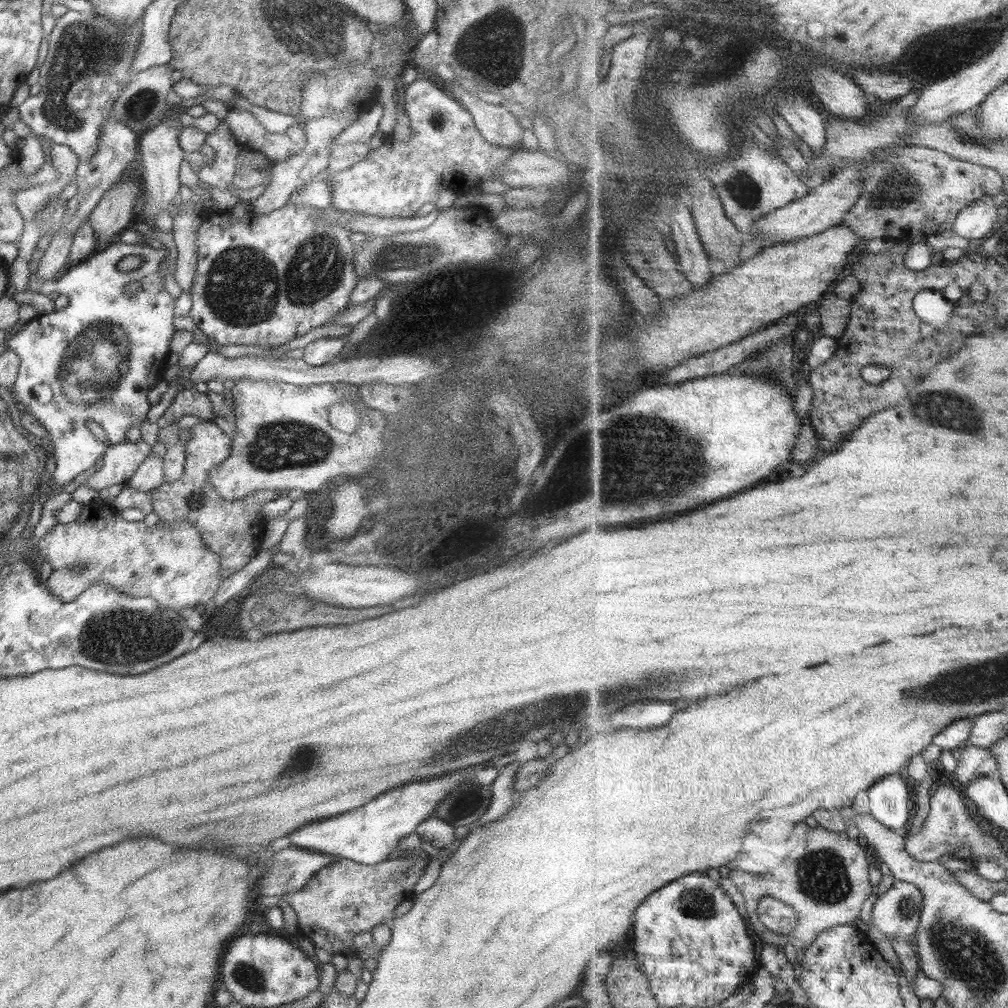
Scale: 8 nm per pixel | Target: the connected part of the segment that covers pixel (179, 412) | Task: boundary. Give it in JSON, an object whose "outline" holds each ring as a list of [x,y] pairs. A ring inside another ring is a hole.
{"outline":[[[194,388],[177,390],[163,415],[157,419],[157,427],[166,428],[172,422],[178,422],[182,416],[197,416],[210,421],[213,414],[211,414],[211,403],[206,393],[200,393]]]}

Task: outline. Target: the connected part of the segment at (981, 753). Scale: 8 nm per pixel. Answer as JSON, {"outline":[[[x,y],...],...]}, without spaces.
{"outline":[[[969,744],[960,750],[959,768],[956,778],[961,786],[967,786],[971,781],[979,777],[998,774],[997,757],[992,754],[990,748],[979,748]]]}

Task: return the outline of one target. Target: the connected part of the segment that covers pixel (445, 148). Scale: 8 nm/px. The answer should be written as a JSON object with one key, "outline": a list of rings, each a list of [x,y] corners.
{"outline":[[[431,75],[428,77],[418,77],[410,84],[405,86],[403,98],[404,104],[401,107],[407,115],[407,120],[409,120],[409,128],[411,130],[409,138],[406,138],[404,142],[391,142],[391,146],[393,147],[392,149],[383,147],[380,149],[375,148],[375,150],[370,151],[370,153],[362,161],[355,162],[353,166],[345,168],[344,170],[339,170],[339,172],[330,173],[326,179],[323,179],[327,180],[328,186],[330,186],[330,202],[331,207],[334,210],[339,212],[375,216],[377,218],[408,218],[414,215],[417,209],[421,209],[425,203],[434,204],[434,200],[438,197],[439,191],[441,189],[454,192],[460,201],[463,197],[478,192],[478,186],[480,183],[485,181],[499,180],[499,170],[501,170],[501,166],[507,162],[507,158],[513,154],[513,150],[499,148],[499,146],[493,146],[493,144],[487,144],[487,142],[483,140],[483,137],[475,130],[474,126],[472,125],[472,118],[470,117],[470,114],[453,97],[449,97],[449,95],[443,93],[443,91],[433,85]]]}

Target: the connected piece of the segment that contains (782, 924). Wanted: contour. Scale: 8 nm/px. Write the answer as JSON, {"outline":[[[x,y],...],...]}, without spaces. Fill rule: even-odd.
{"outline":[[[764,896],[758,904],[758,916],[767,928],[777,934],[789,934],[800,927],[795,910],[778,898]]]}

